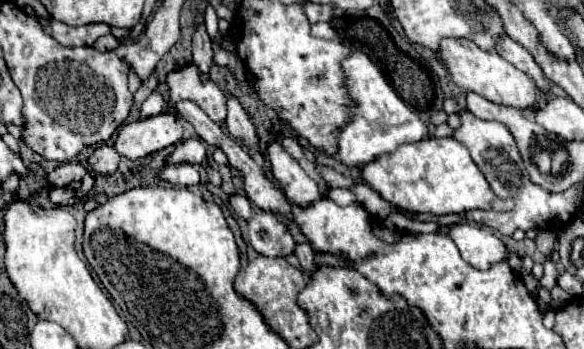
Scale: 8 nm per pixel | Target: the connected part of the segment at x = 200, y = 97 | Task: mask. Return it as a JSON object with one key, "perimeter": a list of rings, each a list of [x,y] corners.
{"perimeter":[[[189,63],[179,69],[167,73],[165,83],[169,87],[169,103],[174,105],[181,99],[189,99],[197,103],[213,121],[221,123],[227,117],[225,95],[217,83],[211,79],[203,79],[203,73],[197,65]]]}

